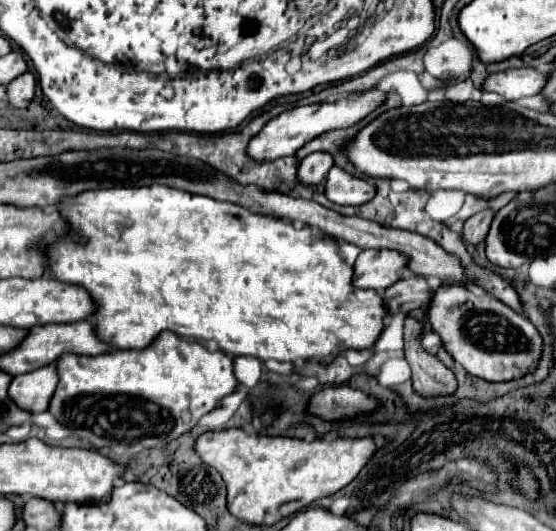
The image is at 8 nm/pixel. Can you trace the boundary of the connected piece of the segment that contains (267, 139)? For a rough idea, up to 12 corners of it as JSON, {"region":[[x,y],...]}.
{"region":[[381,89],[295,107],[247,147],[257,159],[295,155],[307,141],[349,129],[381,107]]}

